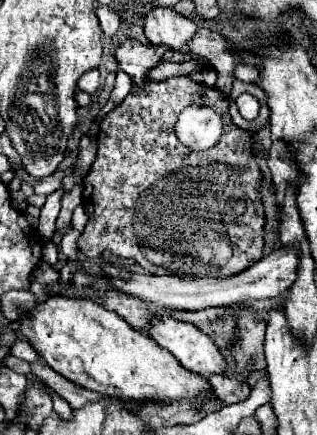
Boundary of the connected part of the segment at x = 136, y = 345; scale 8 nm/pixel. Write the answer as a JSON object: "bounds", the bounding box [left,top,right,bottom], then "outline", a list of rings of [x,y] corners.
{"bounds":[20,295,216,409],"outline":[[[56,295],[46,299],[44,303],[38,303],[30,311],[30,321],[28,319],[20,321],[20,333],[30,339],[32,347],[46,359],[46,363],[56,373],[100,395],[120,399],[126,403],[146,403],[152,399],[154,403],[168,405],[172,401],[186,401],[194,409],[200,409],[202,405],[212,403],[216,399],[206,377],[186,371],[184,367],[180,367],[174,355],[170,355],[170,351],[158,347],[158,343],[154,343],[154,339],[150,339],[146,333],[132,329],[118,313],[104,309],[86,297]]]}

